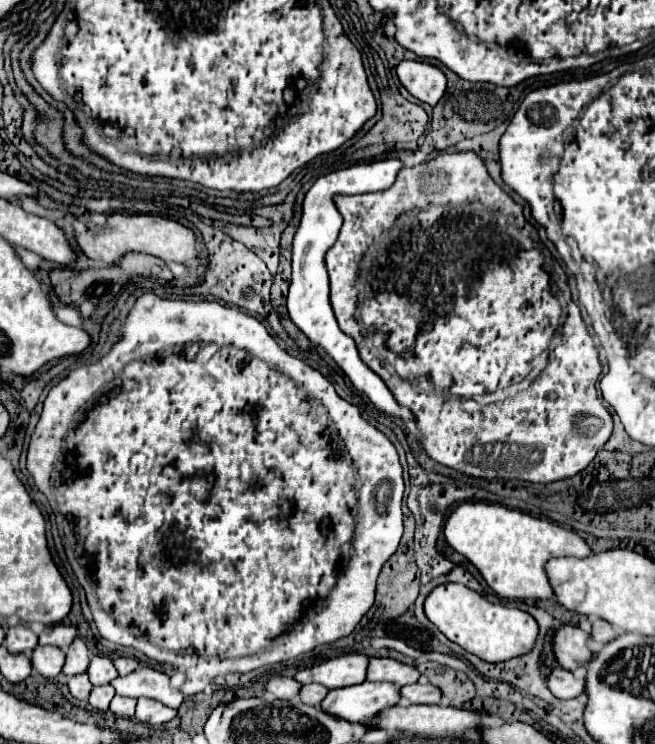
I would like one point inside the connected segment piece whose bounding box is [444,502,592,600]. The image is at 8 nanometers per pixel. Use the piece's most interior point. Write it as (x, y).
(509, 548)

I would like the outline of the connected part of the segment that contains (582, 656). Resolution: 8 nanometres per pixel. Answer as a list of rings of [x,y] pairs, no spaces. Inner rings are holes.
[[[562,624],[552,638],[552,652],[556,662],[566,670],[574,670],[586,664],[592,658],[586,640],[588,640],[588,632],[580,630],[578,626]]]

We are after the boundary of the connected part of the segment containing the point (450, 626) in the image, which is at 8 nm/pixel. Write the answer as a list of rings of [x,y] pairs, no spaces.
[[[454,582],[440,584],[426,596],[424,614],[448,640],[456,642],[458,646],[486,662],[516,658],[532,650],[538,636],[538,624],[528,612],[502,604],[492,604],[478,592]]]

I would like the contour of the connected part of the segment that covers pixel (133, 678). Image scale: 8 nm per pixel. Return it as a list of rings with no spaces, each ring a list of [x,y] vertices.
[[[142,666],[128,676],[118,676],[112,682],[112,686],[120,696],[130,696],[130,698],[146,696],[170,708],[178,708],[184,700],[182,692],[170,686],[170,678],[164,672],[158,672],[148,666]]]

